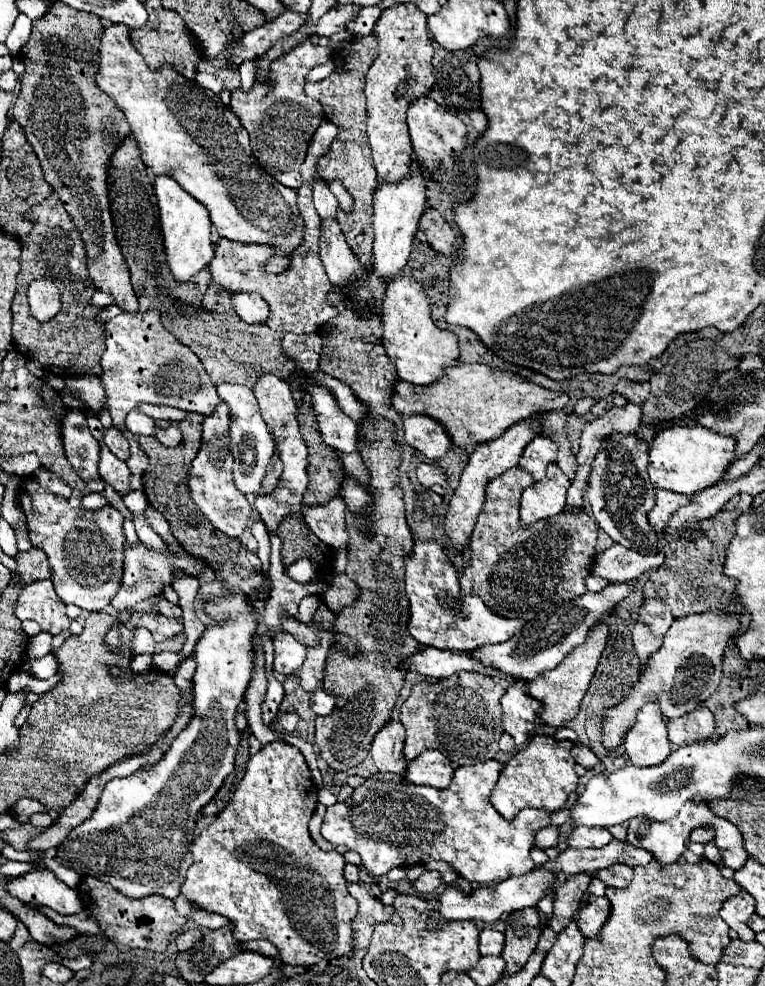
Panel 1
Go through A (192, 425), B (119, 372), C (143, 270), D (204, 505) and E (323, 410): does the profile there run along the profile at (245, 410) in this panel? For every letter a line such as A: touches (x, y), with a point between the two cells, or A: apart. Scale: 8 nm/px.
A: apart
B: touches (217, 392)
C: touches (235, 383)
D: touches (230, 449)
E: apart

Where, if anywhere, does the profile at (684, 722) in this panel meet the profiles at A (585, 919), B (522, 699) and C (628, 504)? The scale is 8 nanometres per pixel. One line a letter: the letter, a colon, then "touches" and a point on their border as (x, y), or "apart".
A: apart
B: apart
C: apart

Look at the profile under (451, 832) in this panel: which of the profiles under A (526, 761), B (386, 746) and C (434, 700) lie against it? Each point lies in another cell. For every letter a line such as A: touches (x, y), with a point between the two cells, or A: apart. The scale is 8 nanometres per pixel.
A: touches (519, 811)
B: touches (392, 772)
C: touches (475, 764)

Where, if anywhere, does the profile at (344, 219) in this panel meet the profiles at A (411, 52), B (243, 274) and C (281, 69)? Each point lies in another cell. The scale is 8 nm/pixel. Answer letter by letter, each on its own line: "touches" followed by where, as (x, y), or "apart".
A: touches (366, 109)
B: touches (329, 145)
C: touches (315, 100)

